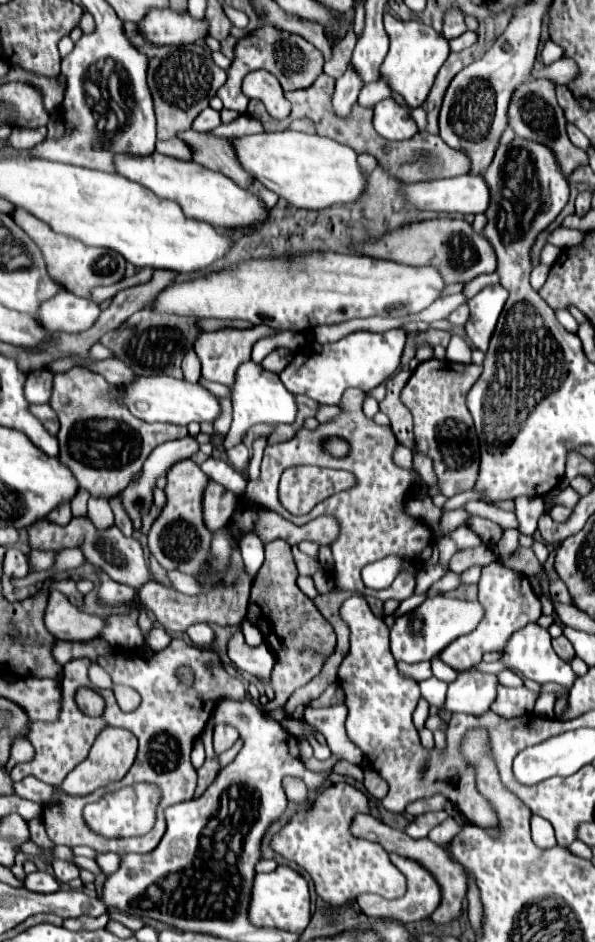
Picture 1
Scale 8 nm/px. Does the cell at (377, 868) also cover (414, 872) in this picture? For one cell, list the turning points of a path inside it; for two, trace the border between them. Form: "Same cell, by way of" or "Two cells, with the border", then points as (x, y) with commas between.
Two cells, with the border (354, 903), (364, 893), (378, 894), (388, 899), (400, 898), (405, 895), (405, 875), (391, 862), (389, 853)

